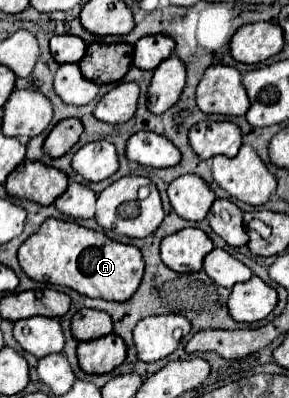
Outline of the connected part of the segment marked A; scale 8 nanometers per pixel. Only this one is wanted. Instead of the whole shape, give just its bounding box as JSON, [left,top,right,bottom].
[19,218,145,302]

